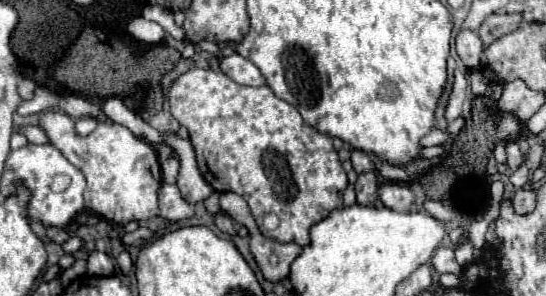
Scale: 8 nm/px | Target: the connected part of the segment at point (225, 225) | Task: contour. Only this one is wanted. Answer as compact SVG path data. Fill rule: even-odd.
M214 213L212 217L214 217L214 223L218 225L218 229L222 229L224 233L230 233L230 235L234 235L234 227L232 227L232 219L230 219L228 215L224 215L224 213Z

